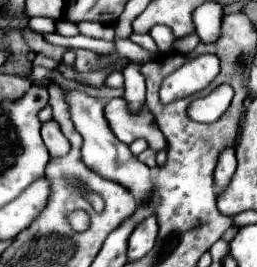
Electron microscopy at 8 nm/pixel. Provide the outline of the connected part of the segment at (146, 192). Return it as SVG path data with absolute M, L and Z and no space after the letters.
M62 86L62 92L64 92L64 100L68 104L68 110L70 110L70 118L76 126L76 130L82 134L84 138L84 146L82 146L82 160L84 164L98 172L100 176L108 178L108 180L114 180L126 188L130 188L130 192L134 194L134 198L138 200L138 204L142 204L144 200L148 200L152 196L152 178L150 178L150 168L146 164L142 164L126 144L122 144L120 140L114 140L114 134L110 132L110 128L106 128L106 118L102 116L102 108L104 108L104 102L94 98L94 96L88 96L86 92L82 90L74 90L74 88L66 88Z

